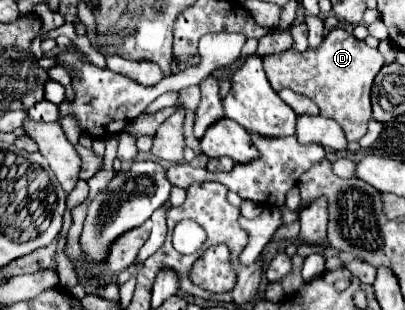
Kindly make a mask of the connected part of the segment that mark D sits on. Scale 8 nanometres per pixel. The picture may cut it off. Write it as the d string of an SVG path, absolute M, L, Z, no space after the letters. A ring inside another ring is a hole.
M333 28L317 50L307 50L303 54L287 50L263 60L267 80L275 92L291 88L293 92L311 98L319 106L321 116L335 120L343 128L349 142L359 140L367 132L371 120L371 84L383 64L383 54L377 48L369 48L345 28Z

